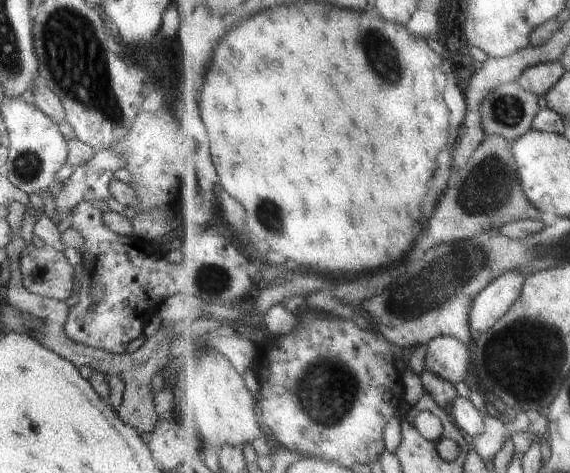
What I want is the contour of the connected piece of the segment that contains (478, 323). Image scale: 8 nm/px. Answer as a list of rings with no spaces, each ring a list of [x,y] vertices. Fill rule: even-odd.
[[[513,270],[513,273],[498,277],[475,301],[471,313],[472,330],[475,333],[489,331],[501,321],[513,305],[521,299],[527,275]]]

